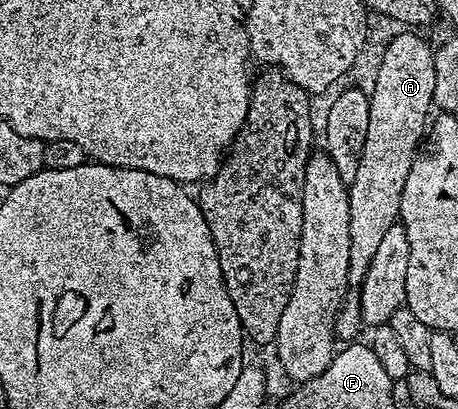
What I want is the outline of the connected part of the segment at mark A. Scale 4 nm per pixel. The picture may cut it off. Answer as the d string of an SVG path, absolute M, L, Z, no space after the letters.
M403 31L407 33L399 33L387 46L383 49L383 58L379 61L379 66L375 69L375 86L369 89L369 129L365 136L364 151L361 152L361 161L358 164L358 170L356 178L349 183L349 192L347 198L349 199L349 275L347 276L348 293L343 299L342 307L338 311L338 315L335 317L335 333L336 338L341 341L353 341L359 333L359 329L362 330L363 324L360 319L360 297L359 289L362 288L365 275L368 274L368 269L372 265L374 252L377 251L378 246L382 242L386 231L389 231L389 227L393 227L399 221L399 208L401 207L401 199L403 198L403 192L405 191L405 179L409 179L409 171L413 167L415 162L415 155L421 148L421 142L424 140L425 134L429 128L429 116L427 112L432 112L435 100L433 99L433 83L435 82L435 49L432 46L427 46L427 41L423 37L418 37L418 32L415 31Z

